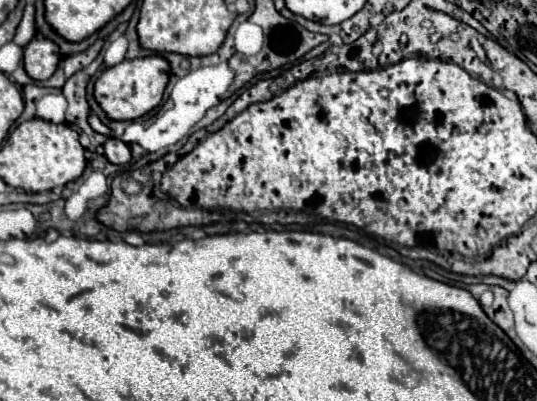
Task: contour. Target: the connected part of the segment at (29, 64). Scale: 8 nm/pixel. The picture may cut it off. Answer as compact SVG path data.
M36 36L24 46L24 70L32 80L46 80L60 62L60 50L54 42Z

